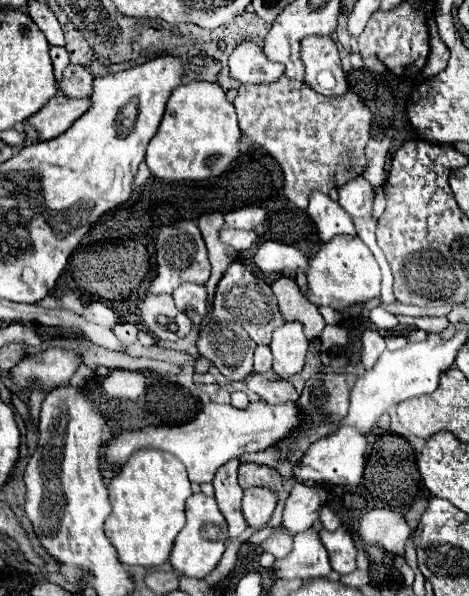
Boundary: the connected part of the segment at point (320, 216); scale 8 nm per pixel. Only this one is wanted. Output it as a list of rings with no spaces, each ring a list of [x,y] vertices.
[[[311,192],[307,212],[317,224],[319,238],[323,242],[329,242],[337,232],[351,232],[351,236],[357,236],[351,216],[323,192]]]

